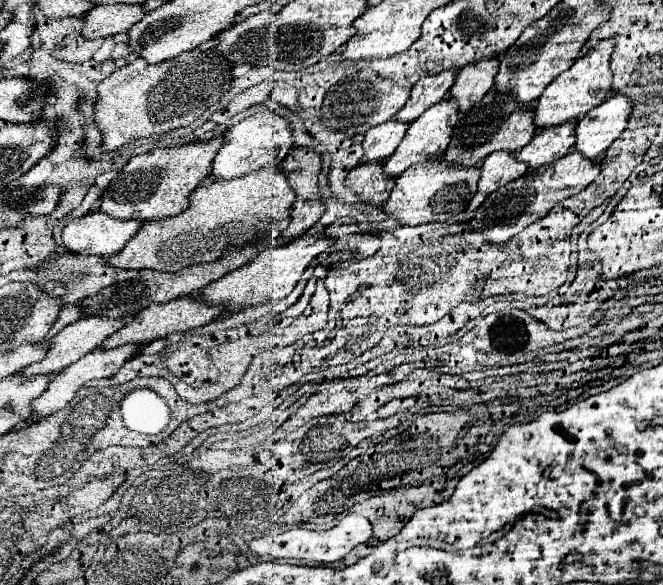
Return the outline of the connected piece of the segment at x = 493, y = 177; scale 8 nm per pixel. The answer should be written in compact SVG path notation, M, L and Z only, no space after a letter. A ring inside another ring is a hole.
M493 152L479 166L479 172L481 172L481 176L479 176L477 192L491 194L499 186L503 186L515 178L521 178L527 172L527 166L523 166L521 162L515 162L511 152Z

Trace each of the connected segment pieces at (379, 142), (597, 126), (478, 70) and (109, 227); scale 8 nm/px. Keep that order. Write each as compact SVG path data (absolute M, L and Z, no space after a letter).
M395 118L371 128L361 140L361 148L363 148L361 164L387 160L397 150L405 130L407 130L407 124L401 124Z
M615 94L607 98L603 104L595 106L591 112L585 114L577 122L575 128L575 146L573 150L581 152L583 158L599 158L613 140L619 138L619 134L625 130L627 116L631 112L631 104L627 102L627 96Z
M487 58L475 66L465 66L457 72L455 84L449 90L449 98L457 102L459 112L471 110L493 86L493 78L497 74L499 62L495 58Z
M103 212L85 214L63 228L61 240L73 254L83 256L109 256L117 254L123 244L139 230L139 220L119 222L107 218Z

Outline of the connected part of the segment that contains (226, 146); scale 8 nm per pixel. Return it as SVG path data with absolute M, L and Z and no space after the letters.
M261 110L255 116L231 126L225 136L223 136L223 146L219 148L213 164L211 164L211 172L209 172L209 180L233 180L233 178L241 178L249 172L259 170L261 166L269 164L269 162L281 162L287 152L293 148L293 138L291 138L291 130L289 124L285 122L285 118L277 116L271 110Z

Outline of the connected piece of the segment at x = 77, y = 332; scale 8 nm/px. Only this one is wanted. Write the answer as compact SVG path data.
M83 318L83 320L77 320L77 322L69 324L69 326L65 326L57 336L51 338L49 350L47 350L47 354L45 354L43 360L39 360L39 362L23 368L23 370L17 372L17 374L25 376L25 378L31 378L31 376L37 376L37 374L57 374L57 372L61 372L63 368L67 368L69 364L77 362L77 360L79 360L81 356L85 356L87 352L99 348L101 342L103 342L107 336L111 336L113 332L117 332L121 326L125 326L125 322L127 322L127 318L117 318L117 320Z

